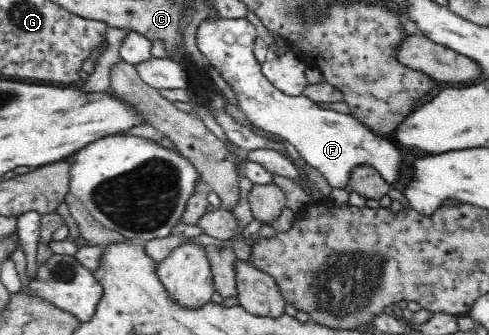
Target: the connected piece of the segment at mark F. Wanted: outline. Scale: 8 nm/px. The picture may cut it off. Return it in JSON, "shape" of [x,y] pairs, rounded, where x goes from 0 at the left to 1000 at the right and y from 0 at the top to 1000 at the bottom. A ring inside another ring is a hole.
{"shape":[[[503,54],[415,60],[403,87],[407,155],[472,254],[493,328],[515,370],[587,415],[632,496],[656,513],[677,561],[706,567],[730,499],[763,499],[798,555],[828,528],[826,469],[804,433],[802,412],[771,403],[718,337],[656,325],[624,284],[591,290],[569,272],[526,194],[519,170],[526,113],[526,87]]]}

